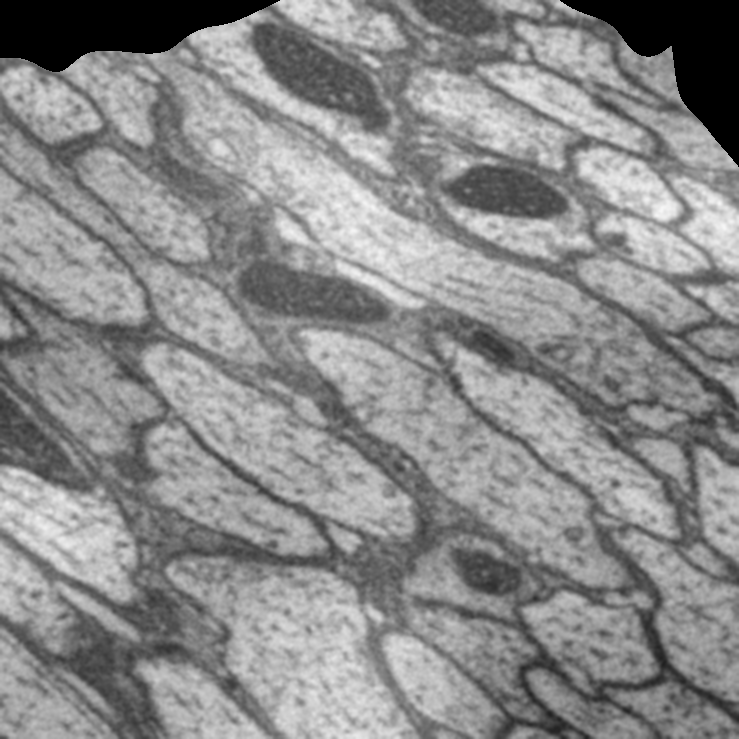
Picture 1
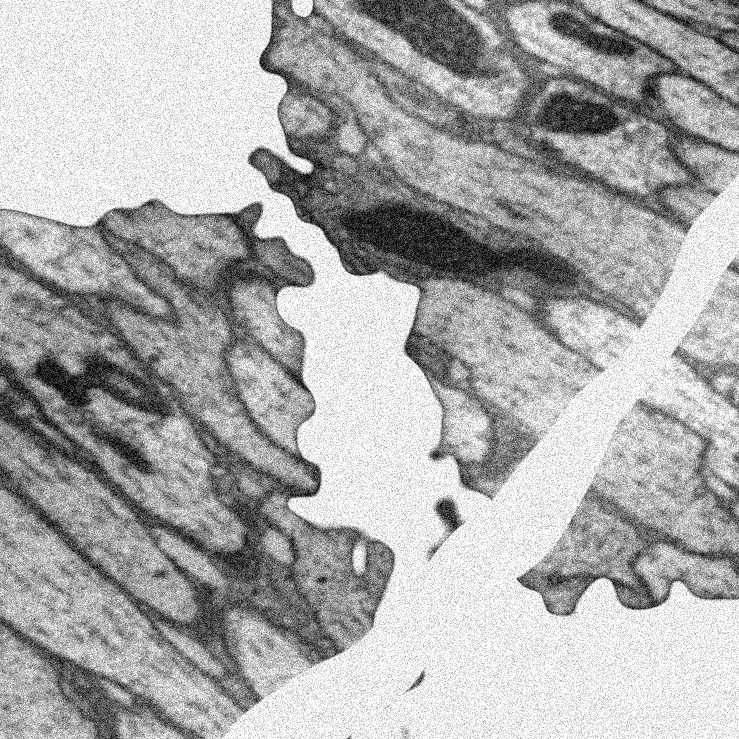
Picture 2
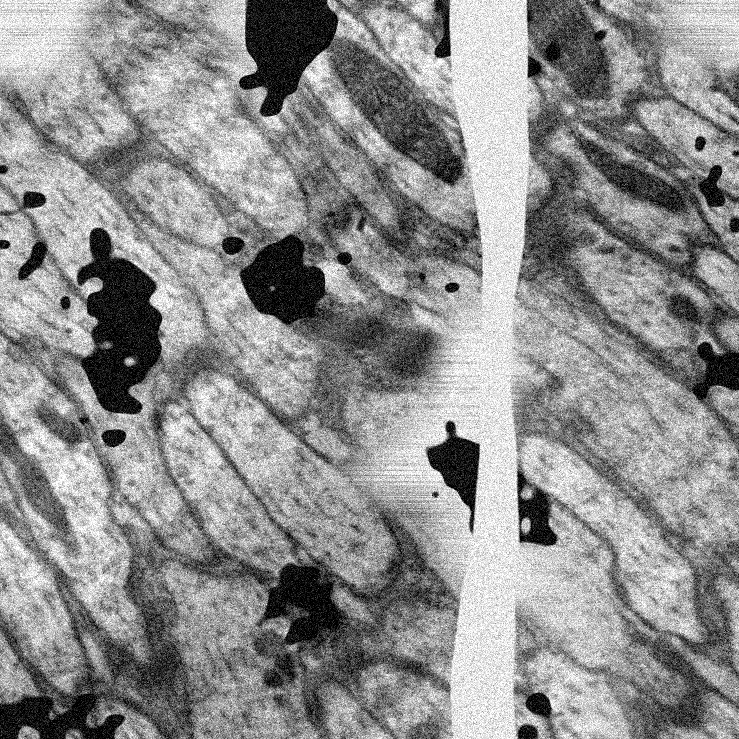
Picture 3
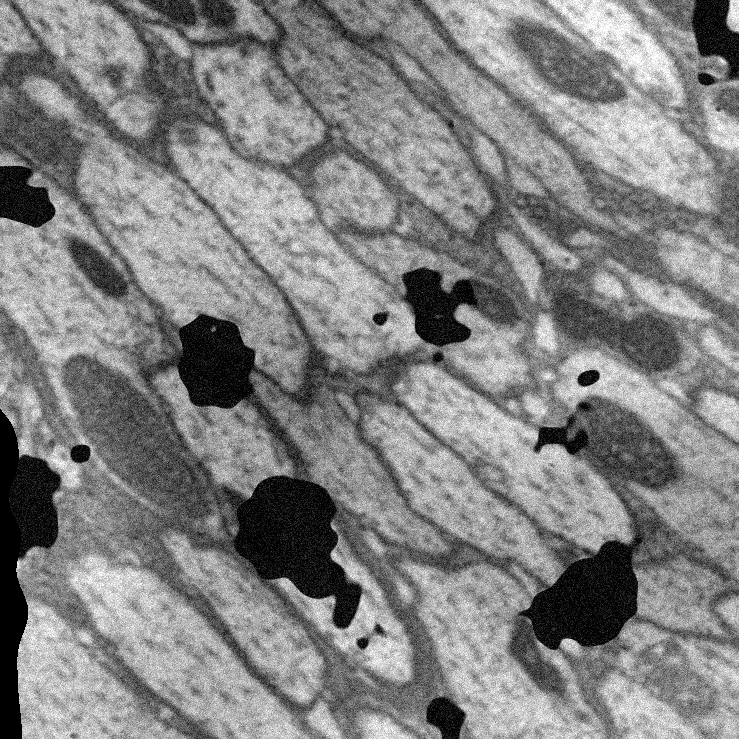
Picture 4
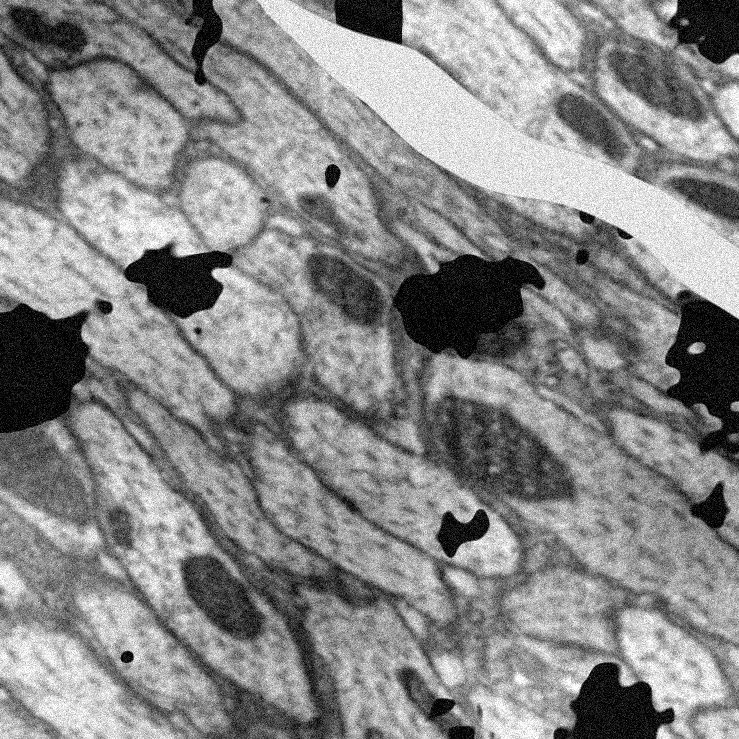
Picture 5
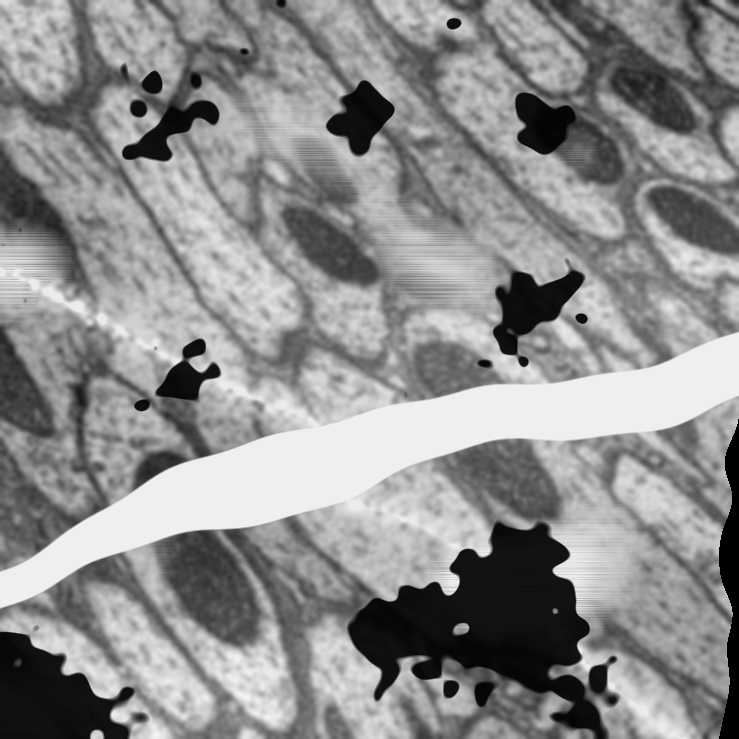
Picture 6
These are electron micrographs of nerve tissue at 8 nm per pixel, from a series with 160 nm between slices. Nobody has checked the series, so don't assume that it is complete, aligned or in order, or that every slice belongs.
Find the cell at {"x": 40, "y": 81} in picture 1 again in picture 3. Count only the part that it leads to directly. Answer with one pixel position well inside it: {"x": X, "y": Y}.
{"x": 58, "y": 82}

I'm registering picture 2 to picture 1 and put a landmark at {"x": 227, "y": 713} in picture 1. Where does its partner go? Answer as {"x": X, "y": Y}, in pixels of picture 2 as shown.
{"x": 260, "y": 613}

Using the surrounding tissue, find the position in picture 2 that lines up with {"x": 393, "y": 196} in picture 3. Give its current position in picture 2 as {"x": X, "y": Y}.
{"x": 465, "y": 121}

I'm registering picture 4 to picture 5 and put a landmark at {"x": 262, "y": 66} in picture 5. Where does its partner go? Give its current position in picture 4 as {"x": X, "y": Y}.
{"x": 415, "y": 84}

